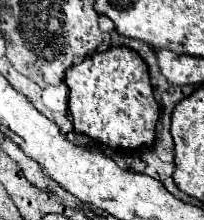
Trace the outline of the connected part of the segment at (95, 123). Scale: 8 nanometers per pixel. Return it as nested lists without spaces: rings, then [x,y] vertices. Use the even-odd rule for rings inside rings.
[[[111,47],[95,53],[83,63],[71,67],[65,75],[69,87],[69,111],[73,115],[75,133],[83,133],[115,151],[135,151],[151,147],[159,105],[153,99],[145,61],[129,47]]]

